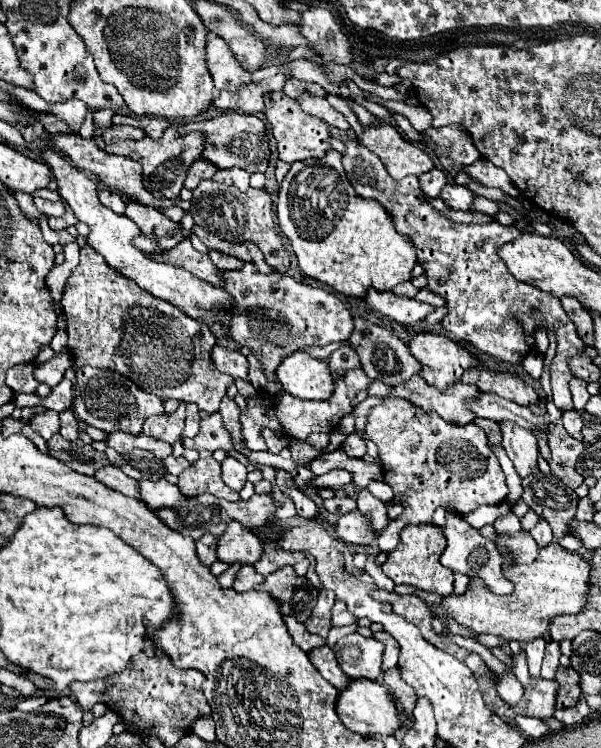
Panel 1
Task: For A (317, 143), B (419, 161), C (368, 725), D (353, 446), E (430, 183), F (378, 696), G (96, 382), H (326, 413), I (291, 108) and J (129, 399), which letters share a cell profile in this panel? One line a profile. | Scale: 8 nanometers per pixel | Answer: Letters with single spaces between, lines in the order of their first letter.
A I
B
C F
D
E
G J
H

